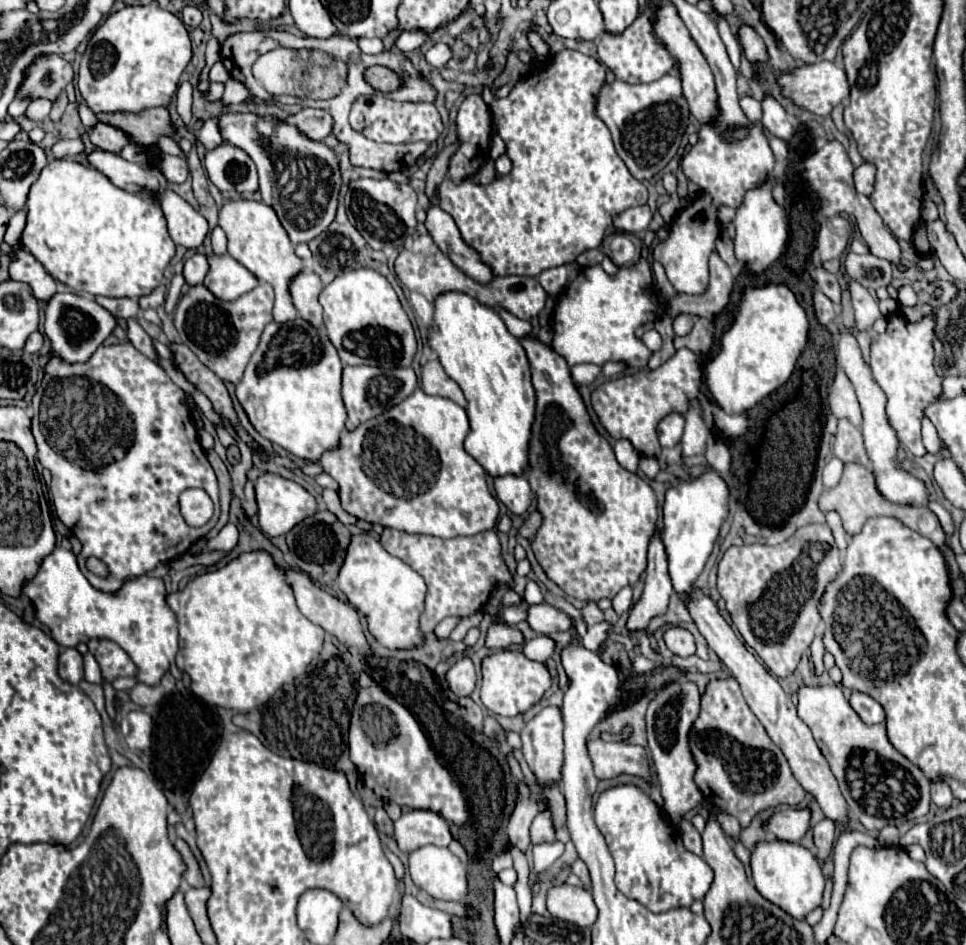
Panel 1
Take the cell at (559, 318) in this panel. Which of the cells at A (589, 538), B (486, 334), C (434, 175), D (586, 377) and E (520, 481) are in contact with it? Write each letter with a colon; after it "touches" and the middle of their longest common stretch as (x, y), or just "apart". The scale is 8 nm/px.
A: touches (561, 355)
B: apart
C: apart
D: touches (588, 363)
E: apart

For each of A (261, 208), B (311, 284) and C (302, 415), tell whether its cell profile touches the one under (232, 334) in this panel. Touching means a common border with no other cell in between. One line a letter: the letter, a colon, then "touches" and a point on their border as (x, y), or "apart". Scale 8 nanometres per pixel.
A: touches (273, 295)
B: apart
C: touches (253, 351)

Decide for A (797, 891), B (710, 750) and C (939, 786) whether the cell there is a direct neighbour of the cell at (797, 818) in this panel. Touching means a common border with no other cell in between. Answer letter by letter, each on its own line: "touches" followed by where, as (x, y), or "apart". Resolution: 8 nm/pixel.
A: touches (785, 840)
B: touches (784, 806)
C: apart

